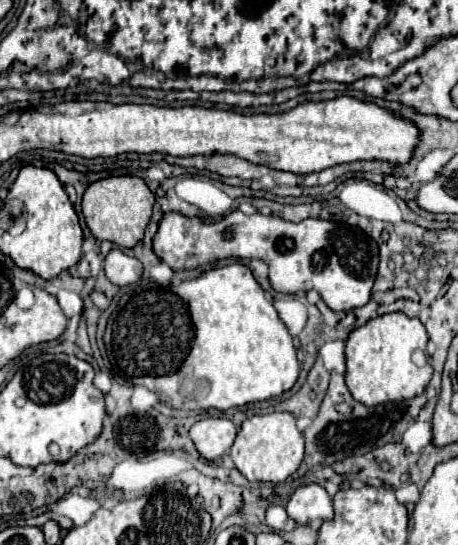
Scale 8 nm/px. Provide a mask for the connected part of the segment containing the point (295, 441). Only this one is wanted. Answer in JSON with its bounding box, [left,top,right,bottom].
[229,411,303,483]

